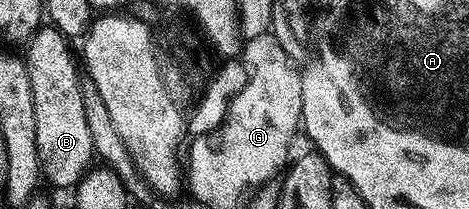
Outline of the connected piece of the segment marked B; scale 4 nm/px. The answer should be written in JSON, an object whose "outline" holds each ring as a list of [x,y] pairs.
{"outline":[[[47,23],[35,30],[26,42],[25,60],[29,71],[29,87],[33,87],[33,112],[37,118],[37,155],[42,176],[59,189],[69,190],[82,180],[95,157],[93,138],[85,123],[85,107],[81,103],[80,70],[75,70],[77,57],[71,54],[68,38]]]}

